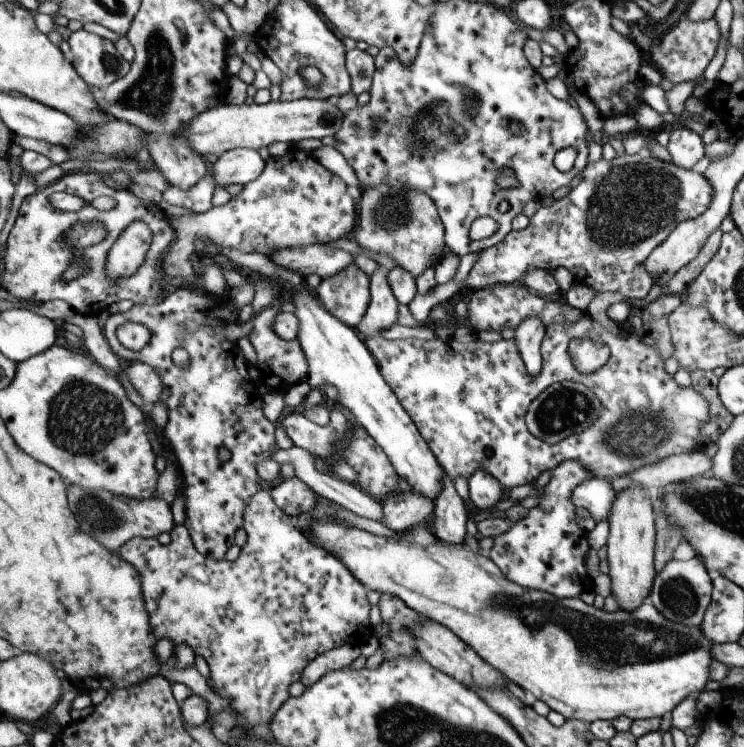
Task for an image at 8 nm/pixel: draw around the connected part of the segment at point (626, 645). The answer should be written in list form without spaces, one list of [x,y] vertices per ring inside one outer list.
[[[315,522],[310,531],[304,532],[307,538],[318,547],[324,548],[331,554],[341,559],[346,567],[355,575],[355,578],[362,582],[370,590],[375,590],[379,594],[389,593],[393,596],[404,600],[413,610],[416,610],[427,619],[431,619],[436,623],[441,623],[449,627],[464,643],[477,651],[489,664],[492,664],[497,670],[500,670],[514,684],[521,687],[525,693],[533,694],[539,700],[546,703],[552,710],[560,713],[566,721],[571,719],[579,719],[589,723],[595,721],[606,720],[612,721],[619,717],[627,717],[630,719],[650,719],[657,717],[658,719],[669,712],[675,705],[678,705],[687,695],[696,696],[701,692],[704,684],[710,680],[708,676],[708,668],[710,667],[711,656],[709,648],[712,645],[700,631],[700,627],[688,627],[673,621],[667,620],[653,605],[649,602],[640,604],[635,611],[626,611],[619,609],[615,612],[607,612],[603,609],[597,609],[593,605],[585,604],[583,600],[560,599],[554,594],[537,590],[528,589],[518,585],[512,581],[510,577],[499,568],[498,564],[489,556],[476,554],[467,545],[452,545],[445,541],[437,541],[431,546],[421,546],[404,541],[398,536],[375,536],[369,531],[352,527],[348,523],[335,522]]]

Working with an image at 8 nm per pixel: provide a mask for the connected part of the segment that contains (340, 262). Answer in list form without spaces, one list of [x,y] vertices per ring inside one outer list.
[[[319,243],[309,247],[284,248],[268,258],[277,266],[295,271],[303,278],[309,275],[332,277],[354,262],[349,252]]]

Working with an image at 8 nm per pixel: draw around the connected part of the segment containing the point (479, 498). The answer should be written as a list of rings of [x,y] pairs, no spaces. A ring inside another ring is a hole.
[[[485,470],[477,471],[468,484],[469,498],[481,511],[491,511],[506,499],[507,491],[503,490],[503,485]]]

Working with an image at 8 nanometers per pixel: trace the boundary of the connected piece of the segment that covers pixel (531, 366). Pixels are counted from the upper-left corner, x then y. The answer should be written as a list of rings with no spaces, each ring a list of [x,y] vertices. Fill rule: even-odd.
[[[531,317],[515,330],[515,340],[519,352],[532,377],[536,377],[543,366],[542,344],[546,329],[541,318]]]

